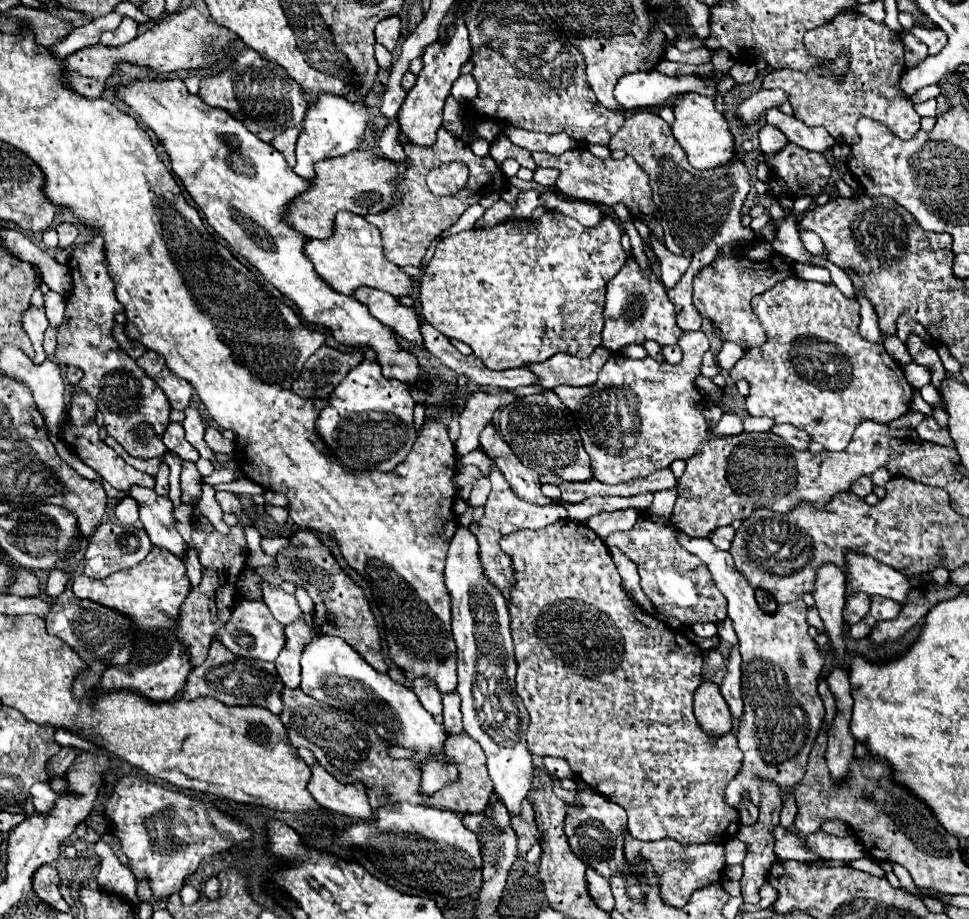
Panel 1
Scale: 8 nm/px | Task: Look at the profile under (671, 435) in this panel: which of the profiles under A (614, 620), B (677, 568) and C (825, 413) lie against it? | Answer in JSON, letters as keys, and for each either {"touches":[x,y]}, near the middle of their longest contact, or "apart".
{"A":"apart","B":"apart","C":"apart"}

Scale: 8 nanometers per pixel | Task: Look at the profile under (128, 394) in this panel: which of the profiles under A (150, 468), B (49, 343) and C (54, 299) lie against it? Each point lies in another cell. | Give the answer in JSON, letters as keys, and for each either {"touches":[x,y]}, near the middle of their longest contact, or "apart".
{"A":{"touches":[144,458]},"B":{"touches":[56,343]},"C":{"touches":[64,313]}}

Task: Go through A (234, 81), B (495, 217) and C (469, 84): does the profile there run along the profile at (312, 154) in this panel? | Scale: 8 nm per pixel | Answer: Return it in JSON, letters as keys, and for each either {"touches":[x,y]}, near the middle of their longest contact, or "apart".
{"A":{"touches":[304,115]},"B":"apart","C":"apart"}

